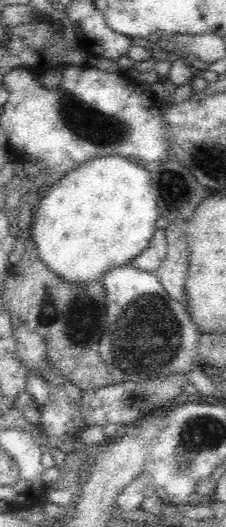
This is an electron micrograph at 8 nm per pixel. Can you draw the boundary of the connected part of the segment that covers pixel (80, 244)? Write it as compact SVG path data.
M121 156L93 158L75 170L56 180L45 193L37 210L30 212L27 219L27 233L33 235L37 252L43 264L57 273L67 283L81 283L81 286L102 280L108 270L117 265L130 264L149 244L157 231L159 204L151 187L151 174L143 166L133 164Z

